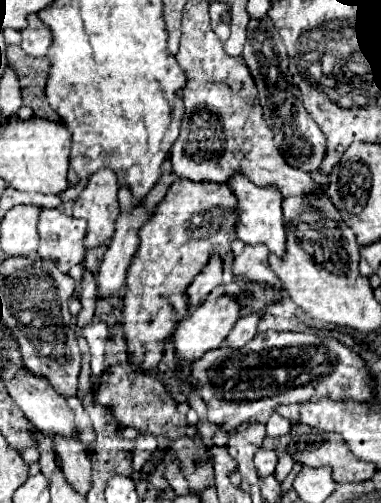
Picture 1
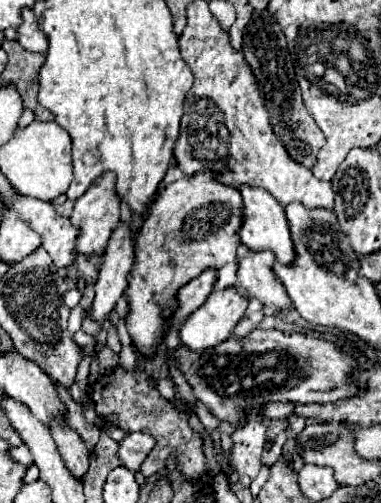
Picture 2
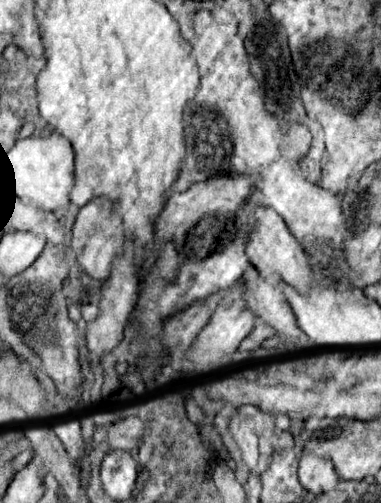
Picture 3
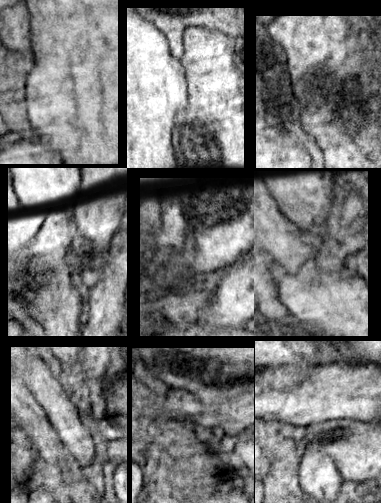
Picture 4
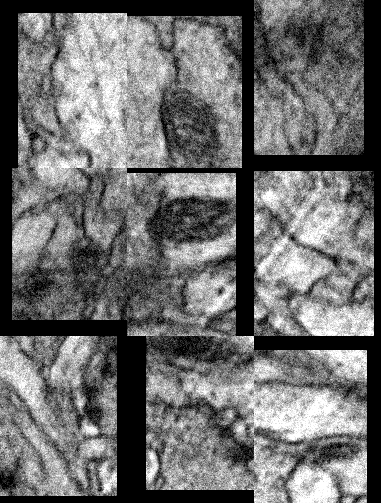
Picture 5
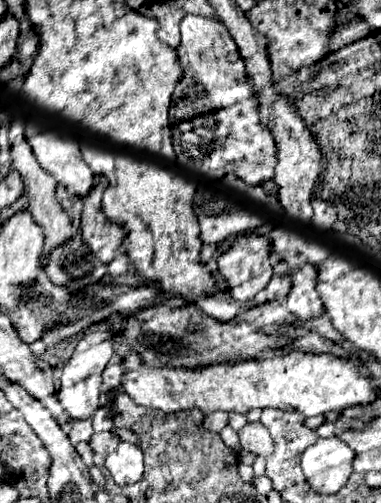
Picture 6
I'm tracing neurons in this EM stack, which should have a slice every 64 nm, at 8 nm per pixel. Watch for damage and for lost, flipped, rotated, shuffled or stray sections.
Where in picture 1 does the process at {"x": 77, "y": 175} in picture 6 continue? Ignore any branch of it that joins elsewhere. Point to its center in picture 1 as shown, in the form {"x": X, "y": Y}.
{"x": 33, "y": 154}

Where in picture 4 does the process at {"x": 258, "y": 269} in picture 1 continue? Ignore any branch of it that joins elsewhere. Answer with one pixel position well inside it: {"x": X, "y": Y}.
{"x": 257, "y": 270}

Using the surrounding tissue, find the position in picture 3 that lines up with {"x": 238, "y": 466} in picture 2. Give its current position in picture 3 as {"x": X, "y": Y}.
{"x": 235, "y": 453}

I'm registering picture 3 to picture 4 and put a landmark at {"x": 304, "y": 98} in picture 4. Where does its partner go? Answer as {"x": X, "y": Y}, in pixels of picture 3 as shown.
{"x": 304, "y": 75}

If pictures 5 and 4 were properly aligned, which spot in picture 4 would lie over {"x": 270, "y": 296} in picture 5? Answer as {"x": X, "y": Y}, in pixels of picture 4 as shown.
{"x": 261, "y": 281}

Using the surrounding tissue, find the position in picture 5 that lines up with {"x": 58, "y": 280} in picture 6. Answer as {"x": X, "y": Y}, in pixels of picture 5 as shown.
{"x": 66, "y": 271}

